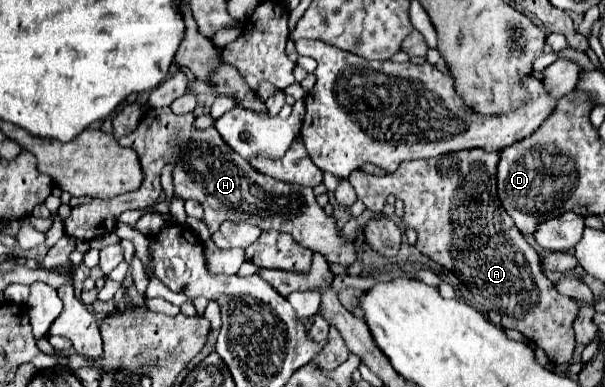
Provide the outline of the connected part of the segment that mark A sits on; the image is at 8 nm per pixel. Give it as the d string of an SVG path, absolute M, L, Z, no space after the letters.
M468 149L468 151L458 151L458 153L446 153L446 155L438 155L438 157L432 157L432 159L420 159L420 161L406 161L398 167L398 171L394 173L388 173L388 175L368 175L364 171L354 171L348 181L352 183L352 187L356 189L358 193L358 199L368 207L372 209L374 213L378 213L376 209L382 209L382 207L376 207L380 203L386 201L388 195L394 195L396 199L400 199L404 203L404 215L402 215L402 223L410 229L414 229L418 233L418 241L416 241L416 249L430 257L432 261L436 261L438 265L446 267L448 271L452 271L466 287L468 291L472 293L472 297L480 303L480 305L486 305L488 309L494 309L500 313L502 317L502 327L504 329L516 329L520 331L526 339L534 341L540 349L544 349L544 353L548 355L548 359L554 363L554 365L564 365L572 359L572 353L574 353L574 347L576 347L576 341L574 341L574 329L572 329L572 323L576 319L576 313L578 313L578 303L570 297L564 297L560 295L556 289L554 289L554 283L542 273L540 269L540 259L538 259L538 253L526 243L526 239L522 237L522 233L514 227L514 221L508 217L508 213L502 209L502 203L498 199L498 191L496 191L496 165L498 165L498 153L486 153L486 151L478 151L478 149Z

